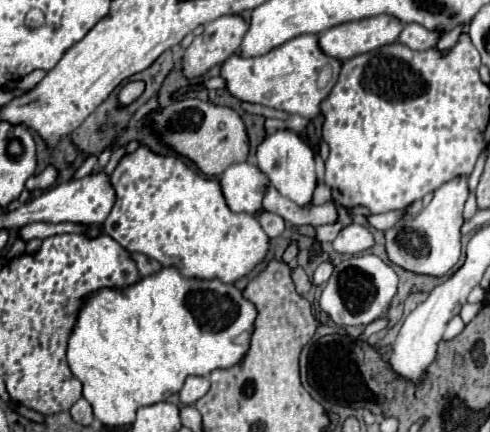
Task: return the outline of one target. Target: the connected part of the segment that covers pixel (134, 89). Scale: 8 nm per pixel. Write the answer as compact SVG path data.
M129 81L123 85L123 89L119 91L117 99L119 99L119 107L127 107L131 105L135 99L139 99L145 91L145 81Z

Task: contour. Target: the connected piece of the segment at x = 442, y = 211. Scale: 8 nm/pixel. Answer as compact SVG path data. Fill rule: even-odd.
M457 177L435 191L433 201L417 215L397 221L385 231L385 251L387 257L405 271L417 275L445 277L461 257L461 225L463 225L463 205L469 195L467 179Z

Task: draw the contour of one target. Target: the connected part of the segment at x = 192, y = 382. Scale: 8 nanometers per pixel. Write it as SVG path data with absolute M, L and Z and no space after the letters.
M189 377L179 391L179 399L183 405L197 403L209 391L209 377Z

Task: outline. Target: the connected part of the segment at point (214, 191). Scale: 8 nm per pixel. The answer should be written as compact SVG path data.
M139 147L135 153L119 161L111 175L111 181L117 191L117 201L103 223L105 233L121 243L127 251L157 259L163 267L175 267L183 277L235 283L237 279L245 277L255 265L259 265L269 251L269 237L261 229L259 221L249 213L233 213L225 205L219 181L195 173L175 155L163 157L149 151L149 147Z

